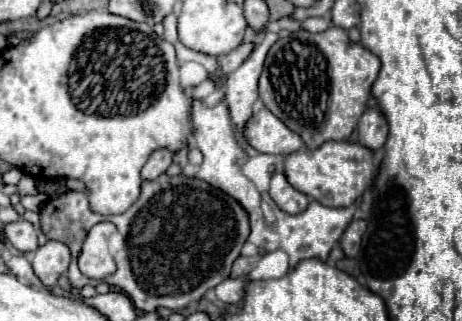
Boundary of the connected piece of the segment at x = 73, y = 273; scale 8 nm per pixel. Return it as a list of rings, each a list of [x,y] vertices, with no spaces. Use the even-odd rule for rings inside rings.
[[[72,258],[72,262],[70,262],[70,268],[68,268],[68,280],[70,280],[70,284],[76,286],[76,288],[82,288],[84,284],[92,284],[92,286],[96,286],[94,280],[82,276],[82,272],[80,272],[78,266],[76,266],[76,258]]]

